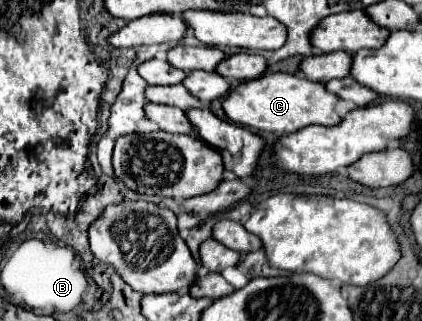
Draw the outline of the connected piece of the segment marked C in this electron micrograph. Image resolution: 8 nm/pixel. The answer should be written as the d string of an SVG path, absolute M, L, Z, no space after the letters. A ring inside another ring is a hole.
M268 72L262 74L260 78L242 82L236 88L232 88L230 94L222 98L222 108L234 124L242 124L248 128L274 132L282 136L282 134L292 134L310 124L322 124L322 126L338 124L340 116L334 110L336 100L338 98L330 94L324 88L324 84L306 80L298 74Z

